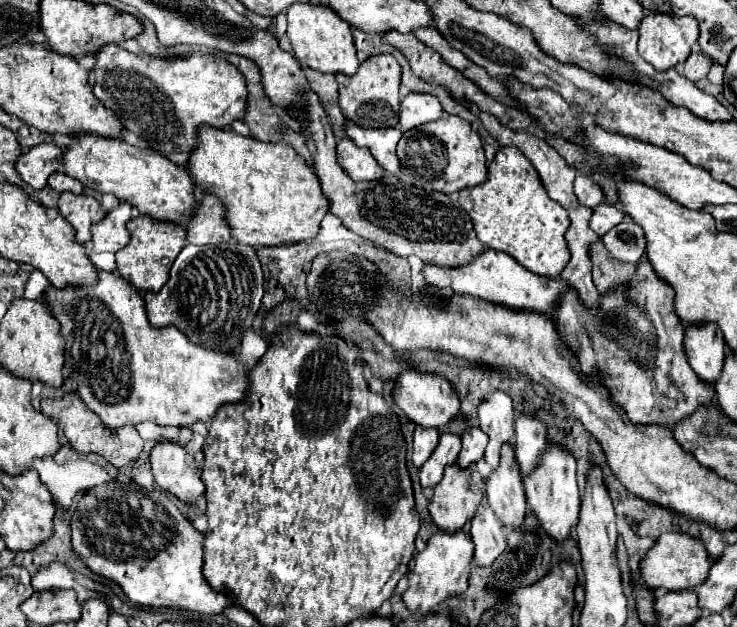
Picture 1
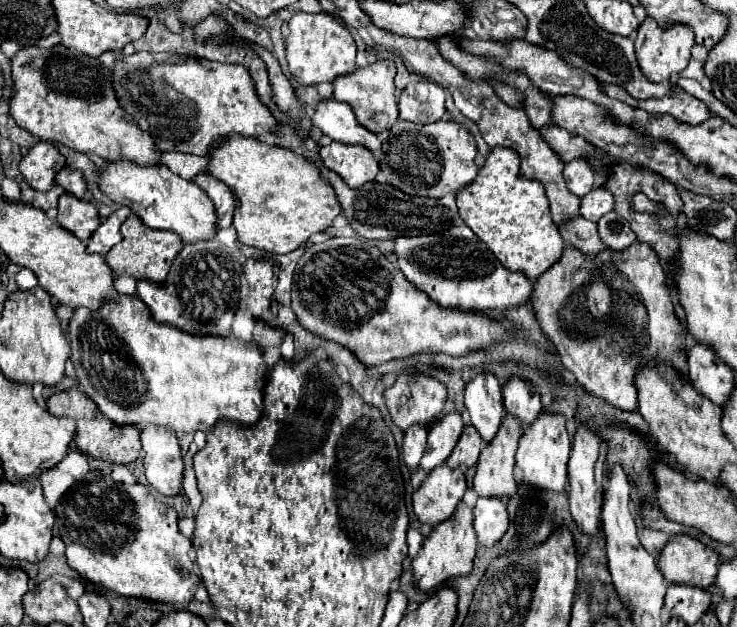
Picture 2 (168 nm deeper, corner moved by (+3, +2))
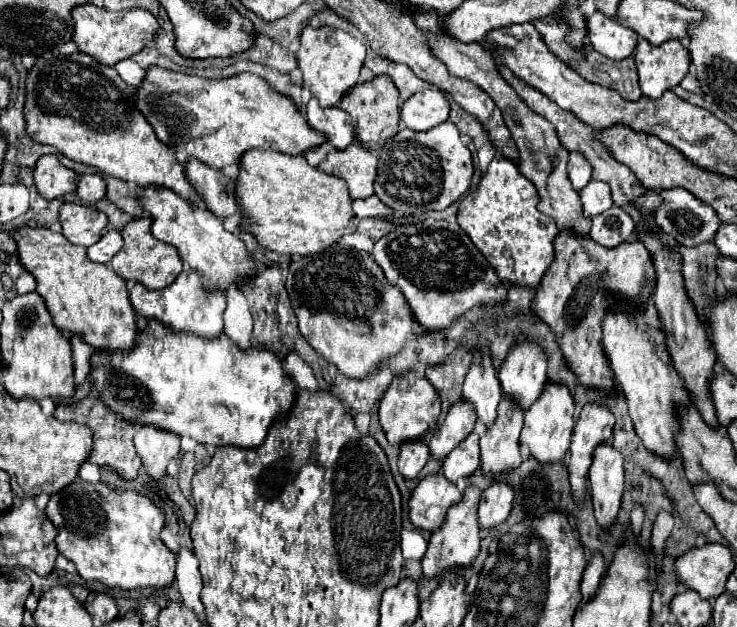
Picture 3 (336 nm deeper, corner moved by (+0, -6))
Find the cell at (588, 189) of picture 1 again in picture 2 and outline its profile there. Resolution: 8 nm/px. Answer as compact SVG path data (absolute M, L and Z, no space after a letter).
M570 161L570 163L566 163L564 179L566 179L568 189L574 195L578 195L578 197L588 195L594 189L594 183L596 183L592 167L586 165L584 161Z

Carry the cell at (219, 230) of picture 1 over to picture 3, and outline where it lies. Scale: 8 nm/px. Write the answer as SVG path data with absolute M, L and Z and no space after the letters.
M189 157L185 165L187 179L203 195L205 207L219 217L231 217L237 213L235 181L225 177L219 169L203 165L199 159Z

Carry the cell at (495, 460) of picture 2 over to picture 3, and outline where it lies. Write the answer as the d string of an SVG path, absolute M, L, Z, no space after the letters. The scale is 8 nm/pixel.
M503 397L503 401L499 403L497 419L487 427L485 435L479 441L483 473L501 473L501 471L519 467L519 463L521 463L519 433L521 433L521 429L523 429L523 409L519 409L519 405L515 405L515 401L507 401L507 397Z

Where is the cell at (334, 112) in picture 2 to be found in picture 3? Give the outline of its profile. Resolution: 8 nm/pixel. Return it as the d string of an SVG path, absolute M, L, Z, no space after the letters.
M311 97L309 103L305 105L303 113L305 113L307 123L313 129L321 131L333 147L345 149L355 139L351 117L347 117L347 113L343 113L343 109L337 109L337 107L321 109L317 105L317 99Z

